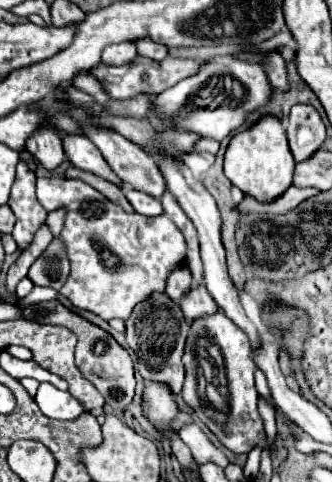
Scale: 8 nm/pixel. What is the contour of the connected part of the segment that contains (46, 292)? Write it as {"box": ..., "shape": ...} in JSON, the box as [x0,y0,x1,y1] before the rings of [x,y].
{"box":[17,287,57,307],"shape":[[[33,287],[33,291],[27,297],[19,299],[17,303],[19,303],[19,307],[29,307],[33,303],[41,303],[41,301],[51,299],[51,297],[57,297],[55,289],[51,289],[51,287]]]}

